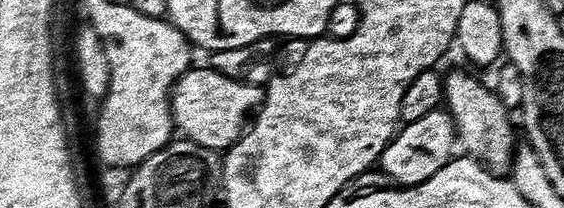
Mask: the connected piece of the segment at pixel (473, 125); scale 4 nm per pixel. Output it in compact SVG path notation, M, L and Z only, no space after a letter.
M454 71L444 79L444 105L450 112L457 138L467 147L469 154L478 162L486 164L495 173L511 170L516 158L514 127L510 124L511 112L489 86L486 87L474 75L466 71Z

